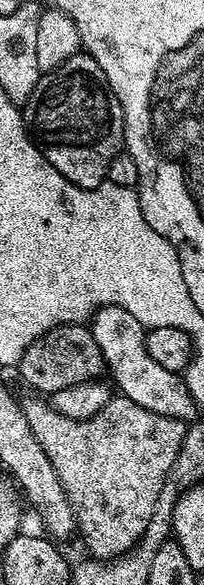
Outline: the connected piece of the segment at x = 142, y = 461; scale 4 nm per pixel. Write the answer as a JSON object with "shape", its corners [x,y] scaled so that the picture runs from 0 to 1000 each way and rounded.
{"shape":[[[186,677],[147,679],[167,680],[103,689],[108,703],[118,711],[137,711],[157,745],[176,745],[196,766],[216,766],[235,786],[255,786],[255,800],[275,800],[294,827],[314,827],[314,841],[382,892],[377,911],[392,920],[402,913],[407,930],[441,938],[426,942],[485,957],[618,947],[706,916],[745,889],[784,834],[804,834],[843,786],[863,786],[863,773],[882,773],[917,723],[770,709],[603,677],[544,679],[539,687],[510,691],[510,697],[490,697],[490,704],[471,704],[471,711],[431,718],[353,718],[333,711],[294,711],[294,704],[250,697],[240,685]]]}

